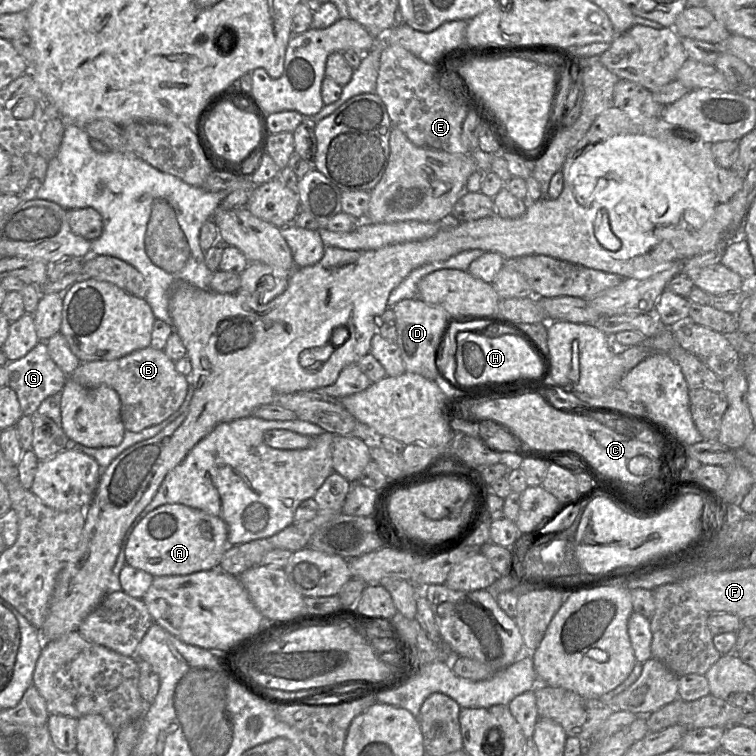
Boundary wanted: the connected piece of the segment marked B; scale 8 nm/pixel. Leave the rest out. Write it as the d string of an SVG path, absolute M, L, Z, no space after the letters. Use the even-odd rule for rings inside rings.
M151 346L136 350L116 360L81 362L79 367L68 377L86 388L108 386L115 390L121 401L121 419L125 430L134 433L158 425L178 411L185 401L190 386L189 377L176 371L175 362L163 350L157 350Z

